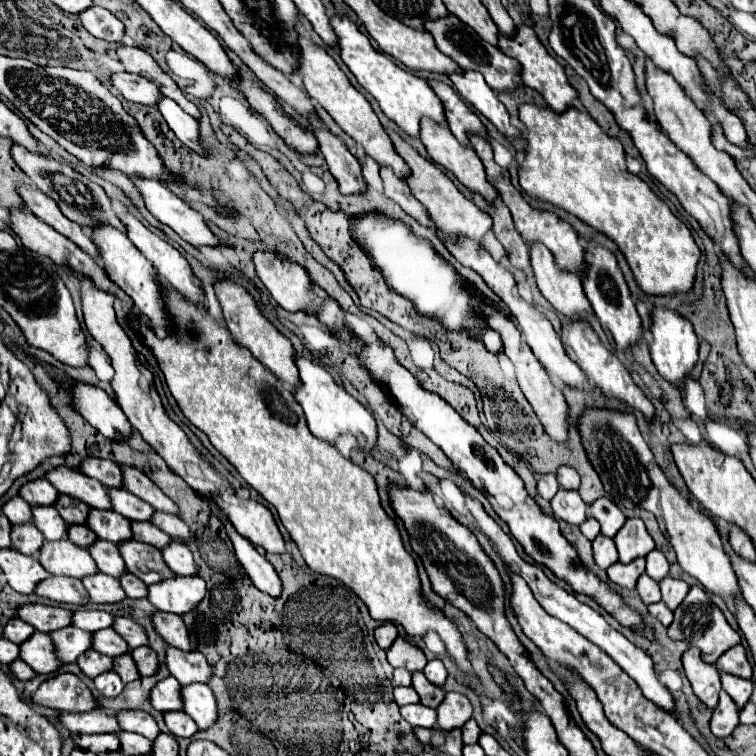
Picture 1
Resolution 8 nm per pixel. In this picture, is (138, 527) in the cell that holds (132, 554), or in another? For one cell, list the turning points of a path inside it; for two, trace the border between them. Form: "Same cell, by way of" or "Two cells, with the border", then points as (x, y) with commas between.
Two cells, with the border (133, 539), (137, 540), (137, 542), (144, 542), (145, 544), (149, 544), (149, 546), (154, 546), (155, 548), (158, 548), (158, 551), (161, 551)

